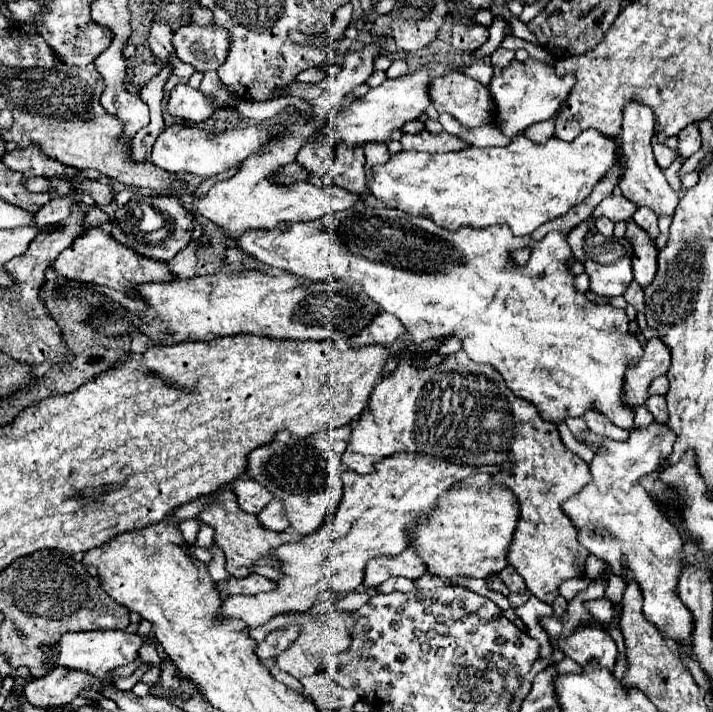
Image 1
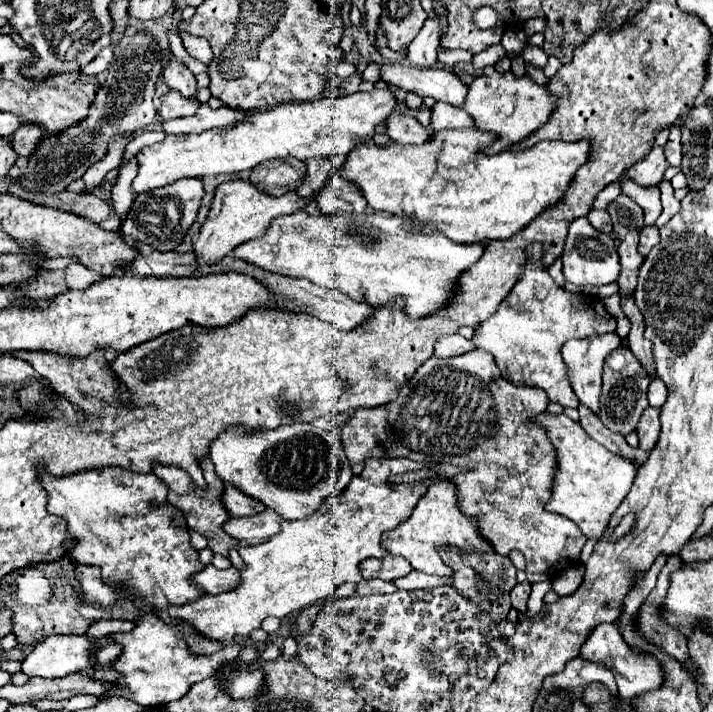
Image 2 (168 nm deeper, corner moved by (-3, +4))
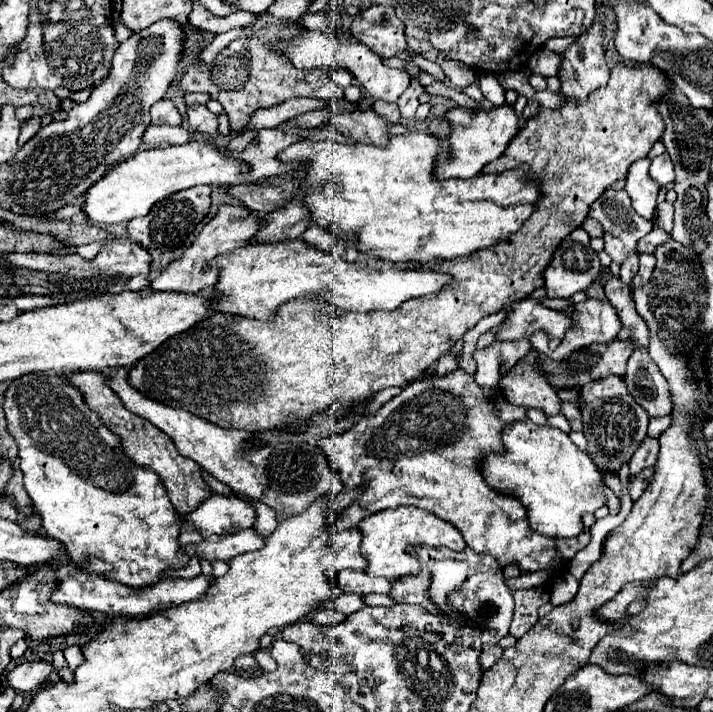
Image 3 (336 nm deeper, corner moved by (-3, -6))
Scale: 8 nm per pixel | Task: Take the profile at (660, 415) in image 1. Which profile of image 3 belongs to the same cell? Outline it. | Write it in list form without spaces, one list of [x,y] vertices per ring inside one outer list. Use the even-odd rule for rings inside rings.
[[[646,436],[630,460],[630,474],[638,474],[642,468],[654,466],[658,456],[658,440]]]

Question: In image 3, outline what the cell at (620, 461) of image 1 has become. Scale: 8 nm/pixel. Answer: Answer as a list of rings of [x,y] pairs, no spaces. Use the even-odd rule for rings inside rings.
[[[520,420],[504,428],[502,440],[506,454],[492,454],[484,460],[484,478],[494,490],[516,496],[528,508],[528,522],[538,534],[552,538],[578,536],[584,530],[582,514],[606,506],[600,470],[562,430]]]

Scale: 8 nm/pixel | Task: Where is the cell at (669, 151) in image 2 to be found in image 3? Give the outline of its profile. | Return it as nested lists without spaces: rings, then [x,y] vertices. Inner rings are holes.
[[[664,152],[664,154],[660,154],[660,156],[656,156],[656,158],[652,160],[650,176],[652,176],[654,180],[658,180],[660,186],[666,186],[666,184],[670,184],[670,182],[674,180],[674,164],[672,164],[668,152]]]

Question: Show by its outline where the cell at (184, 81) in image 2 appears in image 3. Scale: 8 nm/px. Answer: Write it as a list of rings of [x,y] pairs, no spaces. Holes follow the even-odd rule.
[[[204,104],[186,106],[186,118],[188,118],[188,124],[194,132],[202,132],[208,138],[218,134],[218,120]]]

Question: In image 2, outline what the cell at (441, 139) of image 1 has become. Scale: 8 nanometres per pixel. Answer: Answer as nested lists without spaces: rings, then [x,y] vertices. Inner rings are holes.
[[[394,110],[392,118],[388,118],[388,122],[384,122],[384,126],[386,126],[386,134],[398,144],[422,144],[432,134],[432,130],[422,128],[416,122],[416,118],[412,118],[410,114],[404,114],[400,110]]]

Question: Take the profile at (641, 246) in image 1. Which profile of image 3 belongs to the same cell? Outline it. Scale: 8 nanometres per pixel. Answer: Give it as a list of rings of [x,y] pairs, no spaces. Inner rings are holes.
[[[608,188],[608,190],[600,196],[600,200],[596,200],[596,202],[592,204],[592,208],[590,208],[588,214],[602,224],[602,228],[604,228],[604,244],[606,244],[604,250],[610,254],[612,262],[616,262],[616,264],[620,264],[620,266],[624,264],[624,260],[626,260],[630,254],[636,252],[636,242],[638,242],[642,236],[646,236],[646,234],[650,232],[650,228],[652,228],[652,220],[646,220],[646,218],[642,218],[640,214],[636,214],[636,210],[632,208],[630,198],[626,196],[624,190],[612,190],[612,188]]]

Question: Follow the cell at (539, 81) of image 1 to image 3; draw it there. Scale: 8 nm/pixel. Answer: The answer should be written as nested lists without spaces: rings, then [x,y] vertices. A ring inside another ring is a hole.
[[[502,104],[490,110],[470,110],[456,106],[446,112],[446,118],[452,124],[452,134],[448,136],[448,142],[452,144],[452,156],[444,156],[440,160],[440,168],[436,168],[436,176],[440,178],[474,178],[482,172],[482,168],[500,158],[510,144],[510,140],[518,134],[524,120],[516,114],[514,106]]]

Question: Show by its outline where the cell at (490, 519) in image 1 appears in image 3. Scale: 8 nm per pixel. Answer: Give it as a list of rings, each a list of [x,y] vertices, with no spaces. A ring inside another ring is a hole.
[[[398,506],[392,510],[376,512],[364,518],[358,524],[358,528],[364,532],[362,552],[370,564],[368,574],[386,576],[390,580],[398,580],[400,576],[416,576],[420,572],[418,558],[408,552],[410,546],[448,546],[458,552],[466,548],[466,542],[454,524],[434,516],[428,510],[420,510],[416,506]]]

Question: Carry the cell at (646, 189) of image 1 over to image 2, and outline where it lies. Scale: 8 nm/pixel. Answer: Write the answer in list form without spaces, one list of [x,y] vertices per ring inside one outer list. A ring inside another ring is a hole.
[[[624,180],[622,182],[622,192],[626,196],[630,196],[644,210],[644,224],[646,226],[654,226],[656,218],[662,212],[660,190],[658,188],[642,188],[642,186],[638,186],[632,180]]]

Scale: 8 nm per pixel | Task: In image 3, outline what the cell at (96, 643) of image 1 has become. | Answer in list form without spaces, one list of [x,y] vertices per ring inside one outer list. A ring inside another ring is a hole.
[[[20,662],[10,674],[8,674],[8,684],[16,690],[24,692],[36,692],[38,686],[42,686],[48,676],[52,674],[54,666],[50,662]]]

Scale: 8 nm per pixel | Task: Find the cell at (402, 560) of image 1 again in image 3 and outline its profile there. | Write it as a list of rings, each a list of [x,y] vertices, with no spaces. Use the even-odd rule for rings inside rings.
[[[344,570],[336,572],[336,584],[340,584],[340,588],[344,588],[346,592],[356,592],[356,594],[372,594],[372,592],[388,594],[394,582],[388,578],[370,576],[362,570]]]

